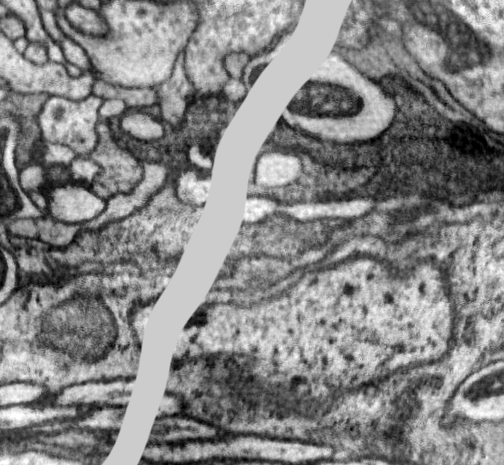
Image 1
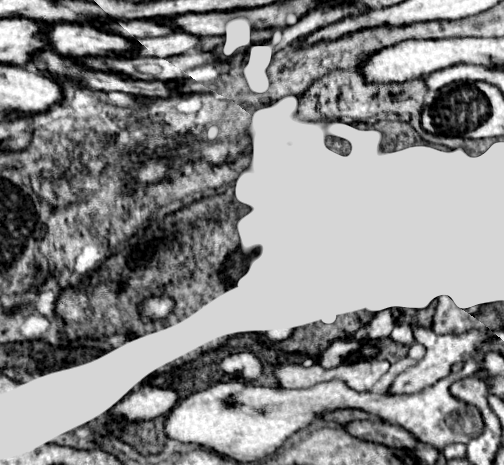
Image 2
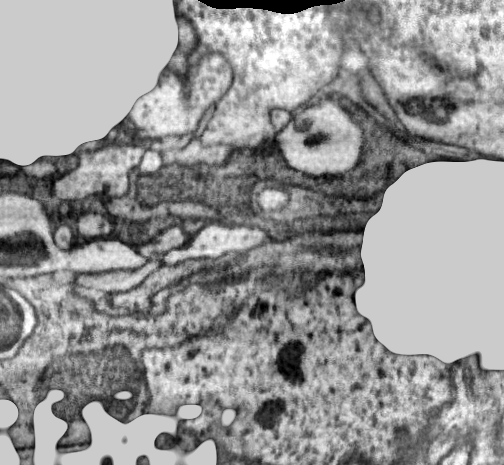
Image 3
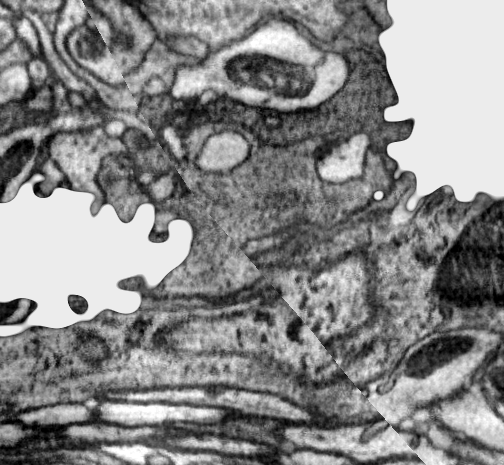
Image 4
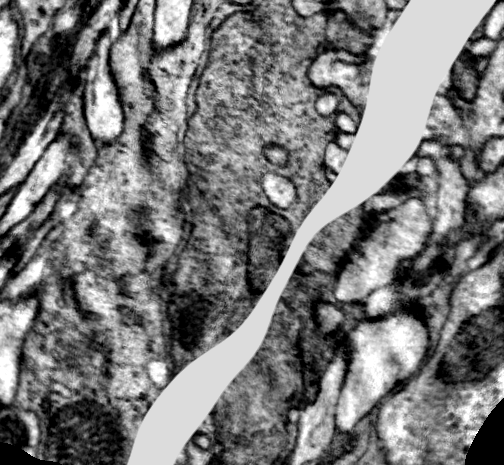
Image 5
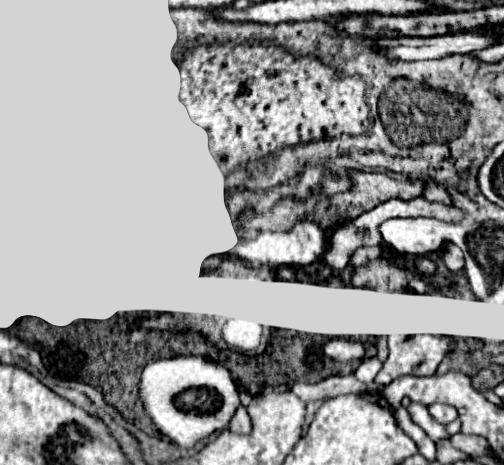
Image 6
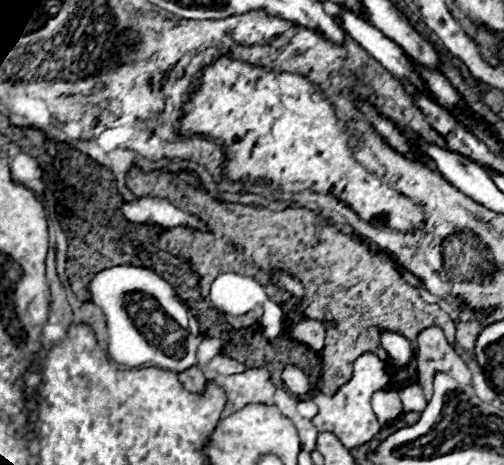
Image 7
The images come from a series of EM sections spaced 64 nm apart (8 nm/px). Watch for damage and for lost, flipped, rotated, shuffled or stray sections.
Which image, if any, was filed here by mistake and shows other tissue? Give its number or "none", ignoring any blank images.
none

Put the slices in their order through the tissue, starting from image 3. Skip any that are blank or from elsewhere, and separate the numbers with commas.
3, 6, 1, 7, 4, 2, 5

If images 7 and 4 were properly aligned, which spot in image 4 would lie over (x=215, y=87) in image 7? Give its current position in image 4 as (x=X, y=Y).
(x=367, y=296)

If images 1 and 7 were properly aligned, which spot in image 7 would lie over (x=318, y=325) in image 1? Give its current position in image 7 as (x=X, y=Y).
(x=295, y=148)

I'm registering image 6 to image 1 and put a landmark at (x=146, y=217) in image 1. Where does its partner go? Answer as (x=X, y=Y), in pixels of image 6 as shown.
(x=343, y=212)

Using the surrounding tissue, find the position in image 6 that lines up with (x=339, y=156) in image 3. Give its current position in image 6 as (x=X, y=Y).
(x=177, y=380)

